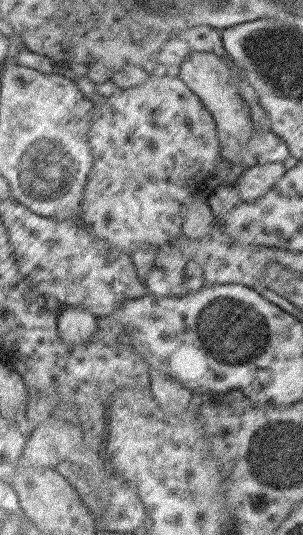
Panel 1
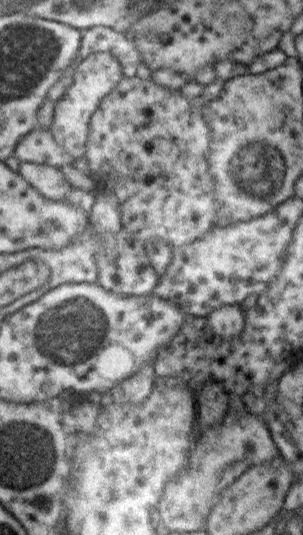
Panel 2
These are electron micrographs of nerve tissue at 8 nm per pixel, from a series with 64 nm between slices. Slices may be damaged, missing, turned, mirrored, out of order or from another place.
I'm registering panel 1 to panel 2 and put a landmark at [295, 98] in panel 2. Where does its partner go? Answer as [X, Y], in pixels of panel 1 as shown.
[7, 98]

